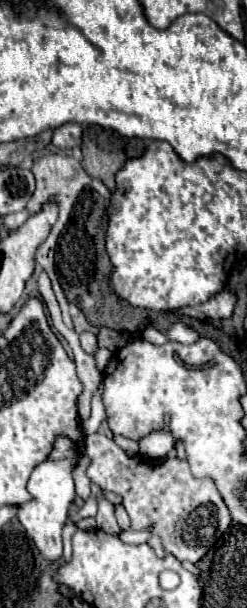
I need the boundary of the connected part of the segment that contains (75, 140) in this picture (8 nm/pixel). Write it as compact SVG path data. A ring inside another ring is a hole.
M65 123L53 131L51 143L61 149L77 147L77 145L81 145L81 133L83 133L83 129L79 123Z

